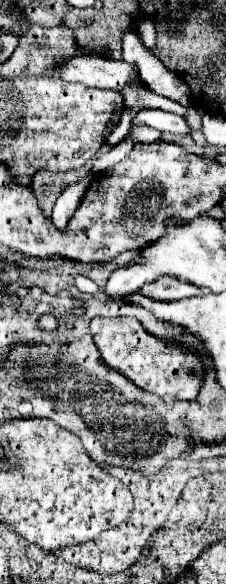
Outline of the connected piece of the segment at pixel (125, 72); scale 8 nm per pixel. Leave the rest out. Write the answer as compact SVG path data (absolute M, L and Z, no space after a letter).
M74 56L56 66L56 72L66 82L80 82L90 88L120 90L138 72L136 64L124 60L104 60L98 56Z

